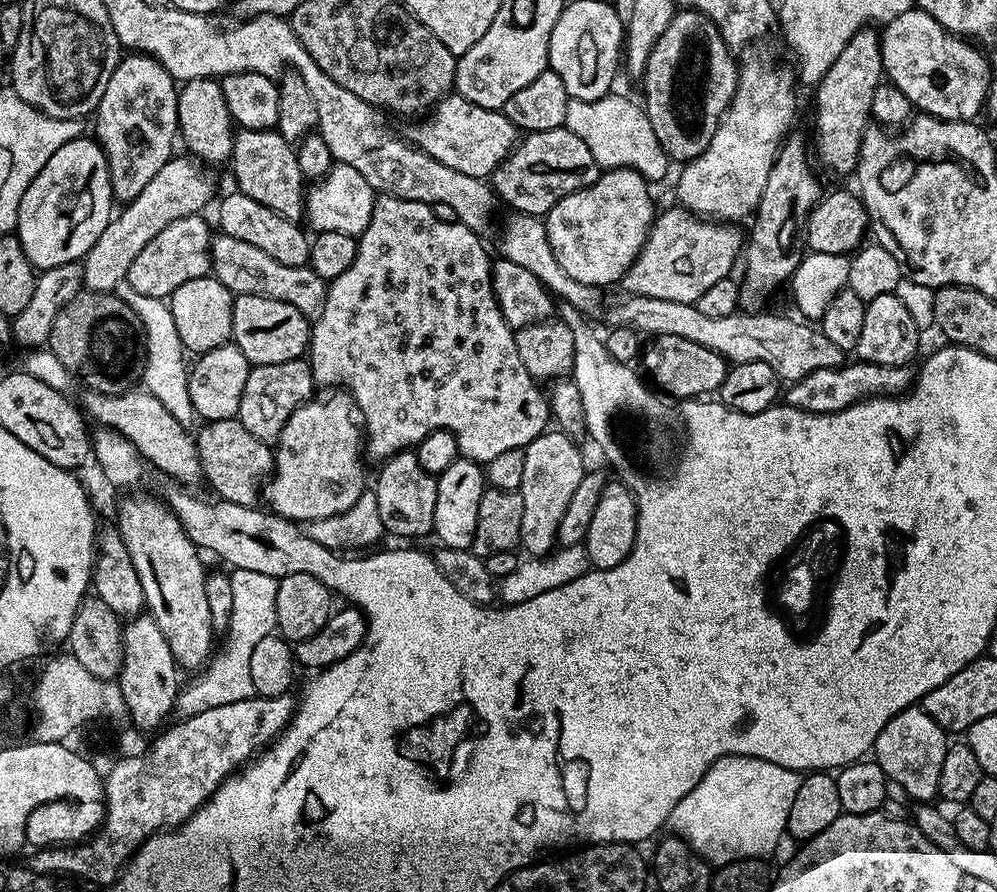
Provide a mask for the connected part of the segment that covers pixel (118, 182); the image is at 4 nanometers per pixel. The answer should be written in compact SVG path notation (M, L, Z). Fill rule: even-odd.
M124 54L116 63L94 113L94 136L109 164L110 186L117 201L138 198L150 178L172 159L172 143L177 143L180 126L177 91L177 81L153 56Z

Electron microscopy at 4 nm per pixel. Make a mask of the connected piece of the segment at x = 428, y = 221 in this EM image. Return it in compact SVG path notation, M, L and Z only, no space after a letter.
M376 196L376 204L372 208L370 226L366 226L364 233L358 237L356 257L346 270L346 274L338 274L327 285L324 293L324 306L315 317L310 328L310 343L307 355L312 365L312 379L317 385L332 390L339 386L347 390L360 411L362 427L366 433L366 452L383 462L395 452L402 452L420 444L431 432L449 432L454 434L460 456L466 460L475 460L477 464L487 465L489 460L498 458L506 450L515 448L527 448L534 438L538 438L549 427L550 404L539 392L537 381L524 368L522 358L518 358L518 346L516 345L516 333L506 322L506 318L500 313L500 307L496 301L496 295L492 289L492 265L493 257L488 257L484 244L479 240L473 229L467 228L459 222L451 224L442 222L434 214L432 205L423 204L417 200L407 200L397 196Z

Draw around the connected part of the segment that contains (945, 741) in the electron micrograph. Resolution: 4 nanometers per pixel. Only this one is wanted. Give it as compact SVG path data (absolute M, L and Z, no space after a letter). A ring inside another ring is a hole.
M913 706L894 714L894 718L882 726L882 734L876 739L874 759L878 766L882 766L889 781L895 787L897 784L906 795L913 796L913 801L932 802L940 794L942 762L949 743L949 733L920 707Z

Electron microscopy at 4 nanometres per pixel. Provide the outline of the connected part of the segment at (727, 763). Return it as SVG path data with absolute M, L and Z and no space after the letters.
M724 756L714 762L710 770L706 770L702 782L698 782L698 786L694 786L678 806L674 806L667 827L713 866L733 864L735 860L768 858L779 846L780 839L785 839L790 806L794 806L801 779L801 773L786 766L774 766L774 762L753 756Z

